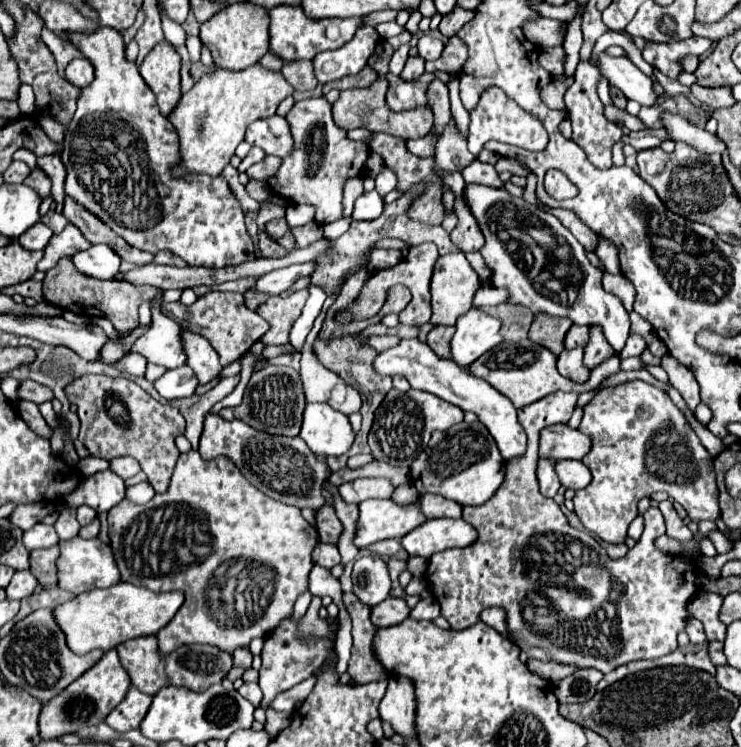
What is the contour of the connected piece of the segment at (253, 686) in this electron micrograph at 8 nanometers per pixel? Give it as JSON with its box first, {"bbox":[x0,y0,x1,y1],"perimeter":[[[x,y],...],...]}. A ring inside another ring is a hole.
{"bbox":[238,683,262,707],"perimeter":[[[244,683],[238,691],[242,697],[246,697],[252,705],[258,707],[258,703],[262,701],[262,691],[260,691],[260,685],[258,683]]]}

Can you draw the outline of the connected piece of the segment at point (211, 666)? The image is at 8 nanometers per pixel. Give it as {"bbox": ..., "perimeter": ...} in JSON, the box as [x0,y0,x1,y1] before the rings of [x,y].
{"bbox":[116,635,232,695],"perimeter":[[[148,635],[148,637],[136,637],[130,639],[122,645],[116,647],[122,665],[126,667],[132,685],[138,687],[142,693],[146,695],[154,695],[158,693],[158,689],[166,687],[166,685],[182,685],[194,691],[202,691],[206,687],[210,687],[212,683],[220,683],[228,671],[232,669],[232,655],[230,653],[220,653],[220,649],[212,647],[212,645],[182,645],[180,651],[164,655],[158,649],[158,639],[156,635]]]}

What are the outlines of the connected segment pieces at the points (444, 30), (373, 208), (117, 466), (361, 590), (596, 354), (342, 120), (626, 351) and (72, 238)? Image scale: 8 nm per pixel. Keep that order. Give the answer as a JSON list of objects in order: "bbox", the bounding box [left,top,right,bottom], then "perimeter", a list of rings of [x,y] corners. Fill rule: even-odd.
[{"bbox":[438,7,474,37],"perimeter":[[[456,7],[452,13],[448,13],[448,15],[442,17],[438,29],[440,29],[440,33],[444,37],[454,37],[472,17],[474,17],[474,11],[466,11],[466,9]]]},{"bbox":[352,191,384,221],"perimeter":[[[370,191],[370,193],[364,193],[356,199],[352,219],[358,219],[358,221],[376,219],[382,215],[382,209],[384,209],[384,201],[378,195],[378,191]]]},{"bbox":[110,457,140,479],"perimeter":[[[114,457],[114,461],[110,461],[110,469],[118,477],[128,479],[128,477],[134,477],[140,471],[140,465],[134,457]]]},{"bbox":[352,557,390,607],"perimeter":[[[362,557],[352,569],[354,595],[366,607],[374,607],[390,595],[388,567],[378,557]]]},{"bbox":[584,325,614,369],"perimeter":[[[592,325],[590,327],[590,341],[584,347],[586,365],[590,365],[590,369],[594,369],[598,363],[602,363],[610,355],[614,355],[614,349],[610,349],[610,345],[604,341],[604,335],[602,335],[600,327]]]},{"bbox":[332,73,432,139],"perimeter":[[[378,73],[378,79],[364,89],[348,89],[342,91],[338,101],[332,105],[332,119],[342,129],[364,127],[368,131],[382,131],[400,139],[418,139],[426,137],[432,129],[432,111],[428,107],[414,107],[408,111],[390,111],[386,105],[386,73]]]},{"bbox":[620,333,648,359],"perimeter":[[[632,333],[632,335],[628,337],[628,341],[626,341],[626,347],[622,349],[620,357],[622,357],[622,359],[626,359],[626,357],[638,357],[638,355],[644,353],[646,347],[648,347],[646,341],[644,341],[638,333]]]},{"bbox":[38,223,90,271],"perimeter":[[[72,223],[66,225],[66,229],[60,235],[52,235],[50,243],[44,249],[44,257],[38,263],[38,271],[52,269],[62,257],[72,257],[78,251],[90,249],[90,241],[80,233],[80,229]]]}]

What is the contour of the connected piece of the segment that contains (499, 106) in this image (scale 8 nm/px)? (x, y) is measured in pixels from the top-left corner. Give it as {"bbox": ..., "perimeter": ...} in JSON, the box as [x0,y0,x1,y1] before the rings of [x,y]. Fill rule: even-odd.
{"bbox":[468,87,548,155],"perimeter":[[[490,87],[486,89],[486,93],[482,93],[478,107],[470,113],[470,135],[468,135],[468,151],[472,155],[478,155],[484,147],[486,141],[500,141],[500,143],[510,143],[528,151],[542,151],[548,145],[548,133],[542,127],[540,119],[534,117],[532,113],[524,111],[522,107],[518,107],[512,99],[506,97],[506,93],[498,87]]]}

